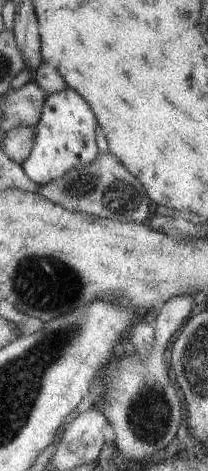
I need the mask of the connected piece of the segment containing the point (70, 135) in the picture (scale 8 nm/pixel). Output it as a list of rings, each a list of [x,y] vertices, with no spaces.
[[[70,88],[50,94],[44,98],[38,122],[34,124],[34,146],[29,156],[19,164],[24,175],[36,185],[57,180],[66,170],[90,164],[98,154],[94,131],[97,121],[90,112],[86,100]]]

